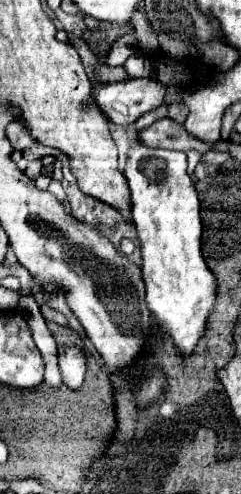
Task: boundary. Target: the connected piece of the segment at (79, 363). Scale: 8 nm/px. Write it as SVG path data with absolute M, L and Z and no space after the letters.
M58 345L56 347L58 355L58 367L62 381L70 389L78 389L84 381L86 375L86 353L78 345Z

